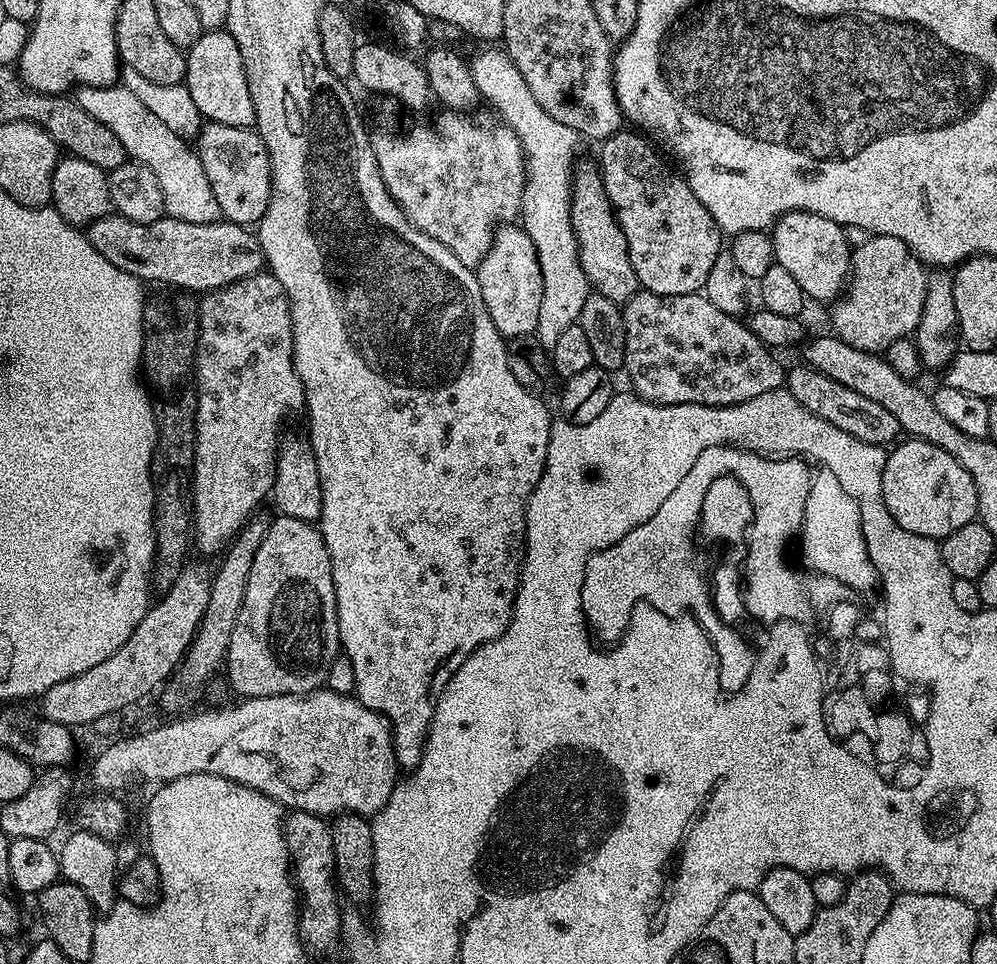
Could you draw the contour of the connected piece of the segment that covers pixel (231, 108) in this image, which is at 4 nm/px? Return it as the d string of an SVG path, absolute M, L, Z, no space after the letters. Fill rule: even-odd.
M205 30L198 42L187 49L184 84L205 121L222 126L252 128L256 122L254 102L250 98L250 86L246 82L246 70L242 66L242 54L238 42L227 30Z

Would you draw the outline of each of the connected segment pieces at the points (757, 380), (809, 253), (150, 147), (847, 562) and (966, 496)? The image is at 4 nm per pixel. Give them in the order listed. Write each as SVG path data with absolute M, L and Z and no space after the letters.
M639 291L623 305L626 326L626 358L623 371L628 372L631 391L651 404L701 404L730 406L750 402L762 394L781 391L786 384L786 368L775 360L773 349L764 345L749 330L743 319L723 313L700 292L663 296Z
M785 212L772 225L770 235L776 263L797 280L809 301L832 302L845 291L852 270L853 249L847 244L843 224L813 212Z
M123 86L111 88L82 87L75 93L74 99L90 118L98 118L102 126L110 126L113 134L118 134L118 142L122 142L125 153L133 161L149 167L154 172L162 188L165 199L165 213L182 222L213 224L221 219L220 207L214 198L214 190L210 190L210 178L206 178L206 170L202 170L200 154L187 139L170 130L149 109L137 95Z
M820 472L808 484L808 510L796 522L796 528L788 532L788 540L784 540L784 568L788 572L796 572L796 576L804 576L804 580L828 580L828 572L832 576L840 576L844 584L852 584L852 588L872 588L872 568L868 568L868 524L864 524L864 504L860 504L857 496L852 496L844 484L840 484L840 476L836 472Z
M904 438L891 451L884 458L882 498L902 530L939 542L977 519L980 507L974 478L946 450L925 440Z

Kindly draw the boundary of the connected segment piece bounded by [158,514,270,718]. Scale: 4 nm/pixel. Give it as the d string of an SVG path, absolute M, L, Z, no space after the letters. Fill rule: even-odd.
M253 515L240 529L231 541L230 547L223 553L224 561L214 568L210 602L206 602L206 614L202 614L202 622L184 659L159 689L160 708L164 712L169 712L167 714L169 717L176 718L195 709L199 705L196 703L199 702L204 687L211 682L212 675L219 668L221 671L225 663L230 646L230 634L234 634L234 626L238 622L238 610L242 610L242 598L246 598L246 585L250 583L250 566L254 566L254 554L258 554L258 546L262 546L262 538L266 538L266 530L270 523L269 517L260 515Z

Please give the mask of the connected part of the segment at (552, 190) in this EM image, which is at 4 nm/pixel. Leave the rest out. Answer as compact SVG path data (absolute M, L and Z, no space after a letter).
M499 47L489 48L492 48L489 52L480 52L471 57L470 62L476 66L474 86L479 90L483 103L488 103L500 115L497 117L514 130L526 157L526 183L520 216L524 233L530 238L530 242L534 242L534 250L538 254L538 266L542 270L544 283L542 307L538 309L538 326L534 335L541 342L551 342L557 340L571 324L579 321L582 306L590 291L588 279L582 270L578 242L572 225L572 173L574 161L577 159L578 133L570 126L562 126L562 122L554 122L554 118L550 118L550 114L546 114L546 110L538 106L534 94L530 94L526 86L526 78L522 78L522 73L518 71L518 66L514 66L511 58Z

